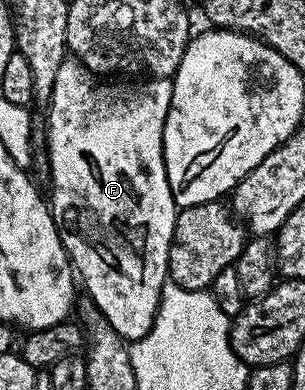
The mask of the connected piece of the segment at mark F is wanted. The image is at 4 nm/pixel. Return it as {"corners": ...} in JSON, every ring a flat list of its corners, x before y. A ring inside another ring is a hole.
{"corners":[[68,58,57,70,53,82,53,94,47,108,47,120,45,119,45,131,47,143,45,151,47,154,46,167,51,168,51,196,49,195,49,207,51,216,59,228,59,237,67,251,74,271,78,279,87,287,86,295,105,314,109,326,117,335,128,342,140,340,155,321,155,315,159,309,159,299,163,293,164,284,168,283,167,259,169,258,169,246,173,238,173,226,175,225,175,214,177,205,173,194,169,190,169,178,163,161,163,127,167,121,167,115,171,109,173,98,173,86,167,78,147,78,142,82,99,82,103,84,91,84,93,73,78,59]]}

